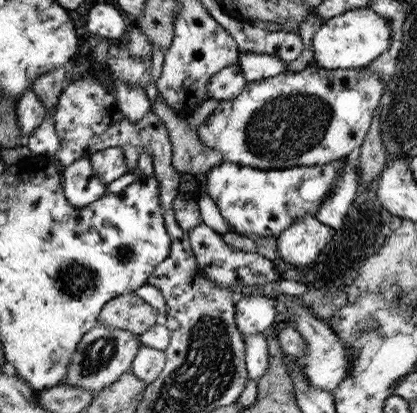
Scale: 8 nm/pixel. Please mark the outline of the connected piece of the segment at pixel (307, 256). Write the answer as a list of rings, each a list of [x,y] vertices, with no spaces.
[[[316,215],[296,219],[290,228],[277,238],[279,257],[294,266],[308,266],[332,241],[335,234]]]

